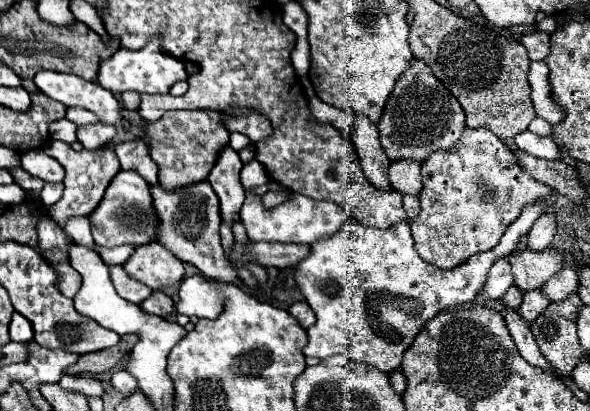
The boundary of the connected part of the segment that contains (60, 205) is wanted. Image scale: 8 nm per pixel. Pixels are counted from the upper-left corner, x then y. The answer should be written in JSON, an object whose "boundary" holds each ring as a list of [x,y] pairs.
{"boundary":[[[48,141],[48,145],[44,145],[44,151],[54,157],[64,169],[66,169],[66,177],[64,177],[64,195],[58,203],[54,203],[48,211],[50,215],[58,221],[60,227],[64,227],[66,219],[72,215],[90,215],[96,205],[100,205],[106,187],[110,185],[112,177],[120,171],[120,163],[118,157],[114,155],[114,147],[108,145],[108,149],[104,151],[74,151],[70,145],[62,143],[62,141]]]}

